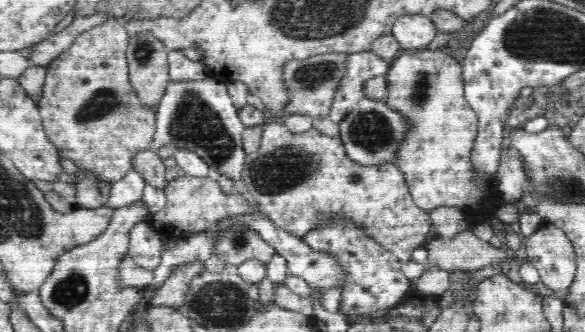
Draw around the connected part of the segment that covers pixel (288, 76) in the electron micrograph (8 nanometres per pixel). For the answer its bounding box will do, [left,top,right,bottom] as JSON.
[283,52,349,138]

